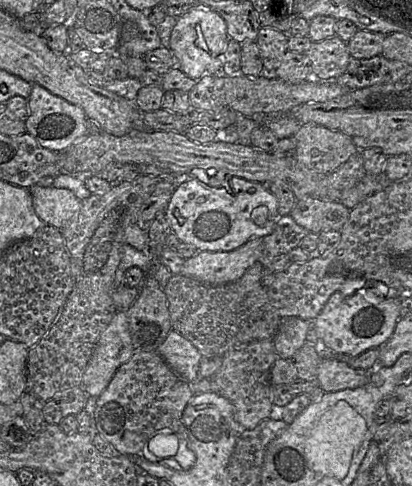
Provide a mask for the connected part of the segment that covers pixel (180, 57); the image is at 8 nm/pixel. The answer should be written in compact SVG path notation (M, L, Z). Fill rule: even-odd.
M199 4L182 16L171 32L170 47L179 67L188 77L199 80L205 76L220 74L223 64L223 55L230 38L227 33L227 24L216 11Z

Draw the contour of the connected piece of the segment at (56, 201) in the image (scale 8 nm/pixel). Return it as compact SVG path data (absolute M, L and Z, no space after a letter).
M34 185L29 189L37 216L49 226L60 229L79 211L81 201L66 188Z

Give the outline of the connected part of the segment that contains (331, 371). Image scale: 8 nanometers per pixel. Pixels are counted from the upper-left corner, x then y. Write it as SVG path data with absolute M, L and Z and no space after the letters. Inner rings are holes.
M322 358L316 375L318 386L323 392L355 389L364 386L370 371L351 368L334 358Z

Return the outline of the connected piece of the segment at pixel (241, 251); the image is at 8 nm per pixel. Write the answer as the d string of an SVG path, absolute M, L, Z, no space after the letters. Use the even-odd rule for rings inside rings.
M251 238L231 251L202 251L184 260L180 274L204 284L225 285L239 280L261 258L262 238Z

